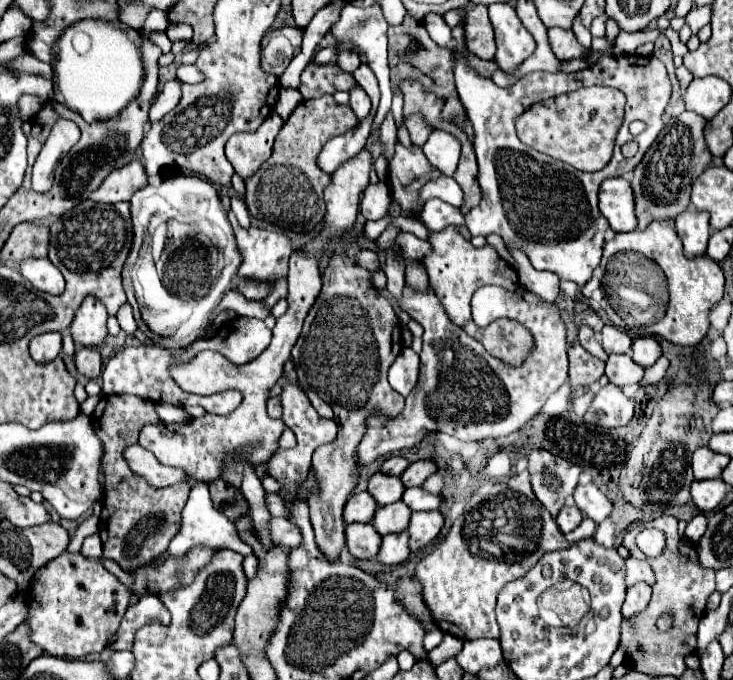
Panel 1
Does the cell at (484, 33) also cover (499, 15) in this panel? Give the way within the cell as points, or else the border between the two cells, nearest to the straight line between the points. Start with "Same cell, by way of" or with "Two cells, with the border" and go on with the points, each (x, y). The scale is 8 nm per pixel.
Two cells, with the border (488, 6), (489, 20), (492, 22), (492, 25), (494, 26), (494, 31), (496, 35), (495, 41), (497, 53), (495, 61)

